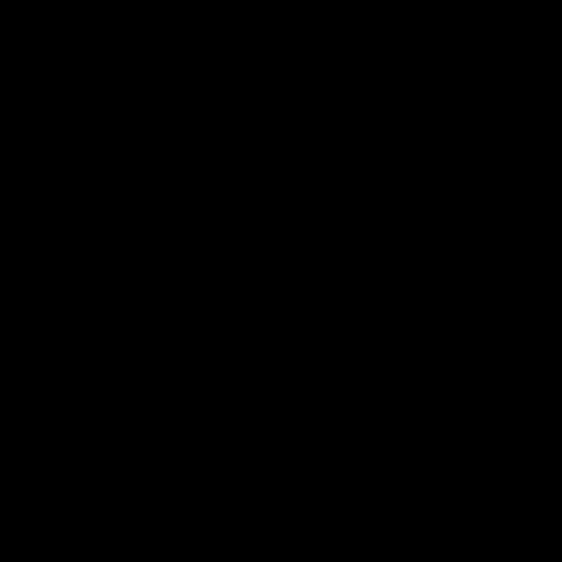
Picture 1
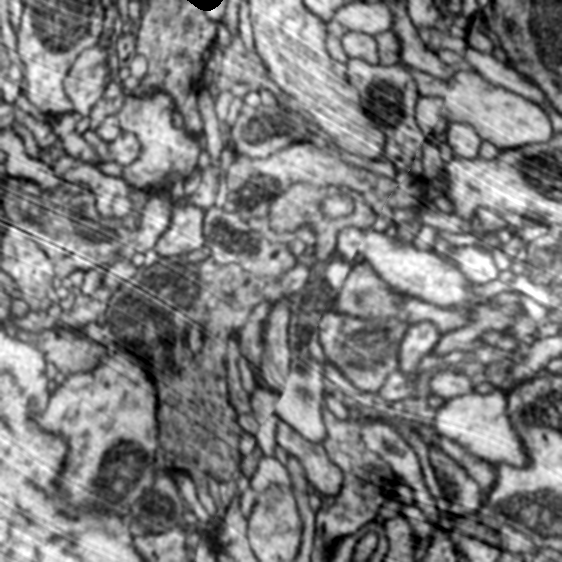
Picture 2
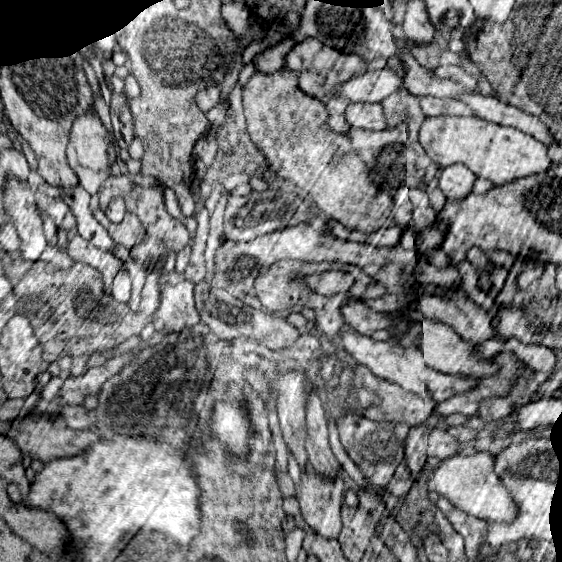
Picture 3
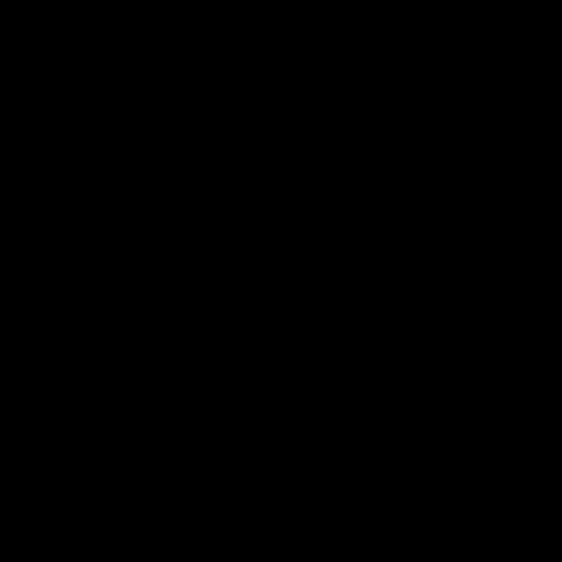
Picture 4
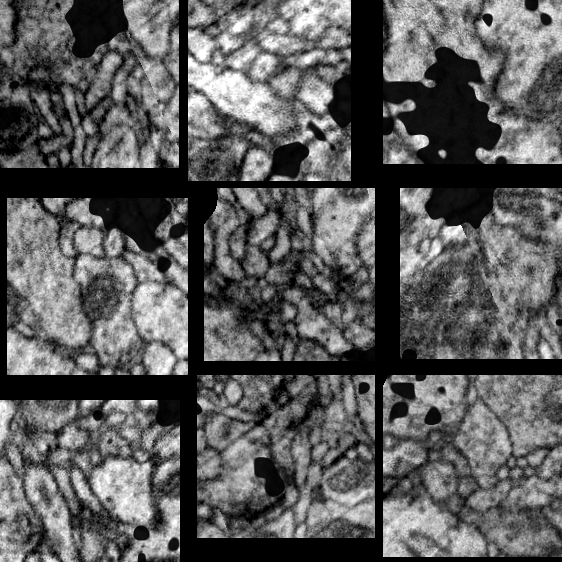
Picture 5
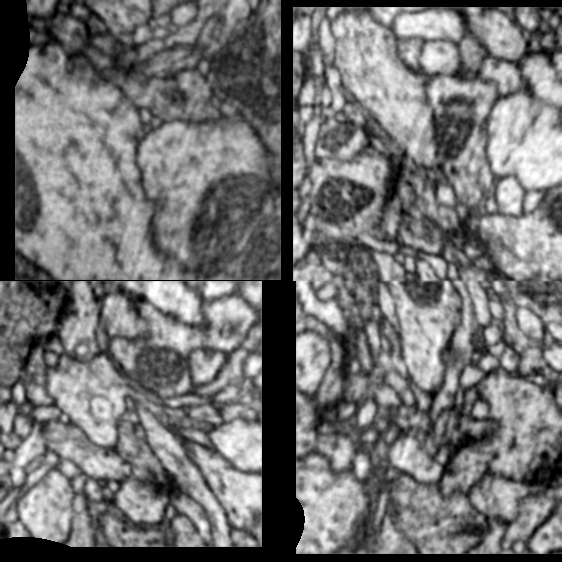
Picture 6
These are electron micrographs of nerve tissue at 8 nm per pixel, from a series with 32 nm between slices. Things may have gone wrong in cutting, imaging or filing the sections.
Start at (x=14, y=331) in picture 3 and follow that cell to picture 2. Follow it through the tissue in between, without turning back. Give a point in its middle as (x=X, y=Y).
(x=25, y=262)

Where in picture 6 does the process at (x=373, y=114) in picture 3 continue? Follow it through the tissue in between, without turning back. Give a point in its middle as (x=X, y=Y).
(x=442, y=58)

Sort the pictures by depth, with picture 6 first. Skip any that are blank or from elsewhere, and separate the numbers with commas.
6, 5, 2, 3

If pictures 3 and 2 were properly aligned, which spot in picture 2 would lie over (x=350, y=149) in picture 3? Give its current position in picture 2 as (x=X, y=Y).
(x=347, y=76)

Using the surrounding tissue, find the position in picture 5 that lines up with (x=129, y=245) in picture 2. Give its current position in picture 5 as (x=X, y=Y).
(x=413, y=231)

